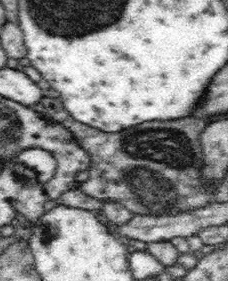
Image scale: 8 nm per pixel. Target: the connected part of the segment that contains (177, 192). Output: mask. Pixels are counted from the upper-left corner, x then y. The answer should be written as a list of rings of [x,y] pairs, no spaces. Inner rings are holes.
[[[43,97],[41,99],[43,107],[49,119],[53,123],[65,126],[75,139],[79,141],[79,146],[89,154],[90,163],[87,168],[88,177],[83,182],[79,182],[79,189],[90,198],[120,203],[126,206],[134,214],[154,216],[154,215],[174,215],[175,212],[191,211],[191,209],[205,207],[209,204],[209,195],[199,189],[199,183],[195,177],[201,177],[203,169],[203,153],[201,146],[201,133],[206,128],[207,123],[199,117],[189,117],[181,121],[169,121],[169,123],[143,123],[135,125],[131,129],[125,129],[121,133],[107,133],[100,129],[89,127],[78,123],[71,117],[64,108],[60,98]]]

